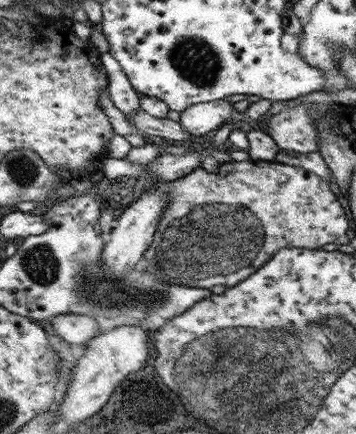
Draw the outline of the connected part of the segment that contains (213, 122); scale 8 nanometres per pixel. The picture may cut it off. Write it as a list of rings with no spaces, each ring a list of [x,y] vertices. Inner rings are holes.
[[[214,100],[192,105],[180,113],[182,127],[195,136],[221,128],[236,112],[230,100]]]

